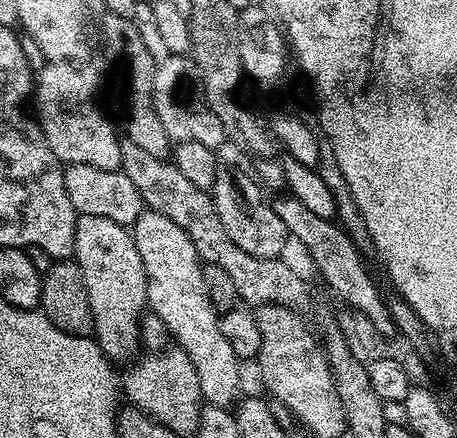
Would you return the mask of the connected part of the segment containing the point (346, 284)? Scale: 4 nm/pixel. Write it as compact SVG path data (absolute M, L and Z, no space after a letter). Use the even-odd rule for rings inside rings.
M282 194L279 200L273 201L273 205L276 214L280 214L287 233L296 235L304 242L317 268L317 275L320 278L322 275L323 282L342 299L341 303L368 314L368 318L372 318L380 334L384 334L387 338L393 337L396 329L390 317L387 301L384 296L382 300L369 270L366 269L365 262L362 261L365 260L363 253L358 251L358 247L352 242L345 228L339 226L334 220L325 220L312 214L312 210L305 208L296 197L289 194Z

